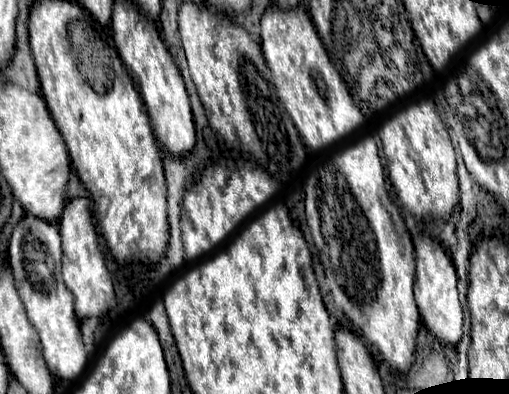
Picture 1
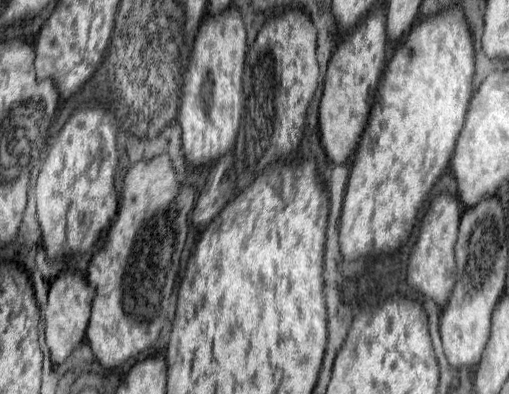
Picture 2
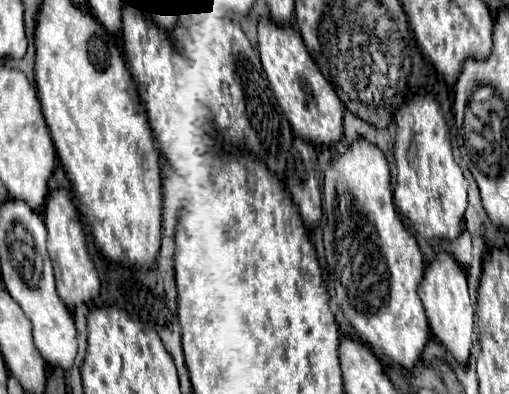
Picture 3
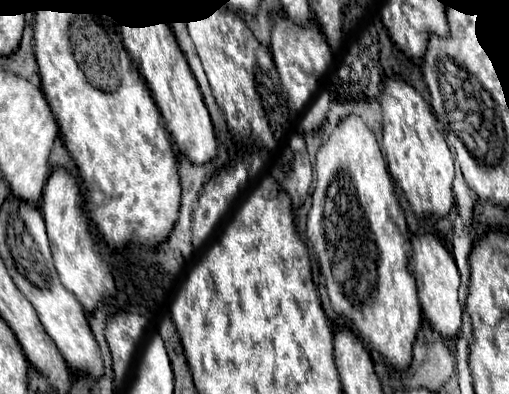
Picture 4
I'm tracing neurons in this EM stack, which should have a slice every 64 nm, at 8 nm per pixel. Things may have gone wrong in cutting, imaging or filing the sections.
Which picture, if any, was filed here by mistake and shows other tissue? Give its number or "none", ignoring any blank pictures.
none

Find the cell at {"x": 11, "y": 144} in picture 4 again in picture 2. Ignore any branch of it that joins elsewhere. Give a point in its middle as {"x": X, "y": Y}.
{"x": 484, "y": 156}

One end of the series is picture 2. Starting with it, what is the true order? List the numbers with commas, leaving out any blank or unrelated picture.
2, 3, 1, 4

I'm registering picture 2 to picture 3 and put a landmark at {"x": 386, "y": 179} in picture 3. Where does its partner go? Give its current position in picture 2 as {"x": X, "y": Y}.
{"x": 126, "y": 188}

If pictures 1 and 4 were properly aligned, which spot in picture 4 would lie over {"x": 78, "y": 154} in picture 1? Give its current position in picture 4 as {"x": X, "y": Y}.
{"x": 71, "y": 131}

